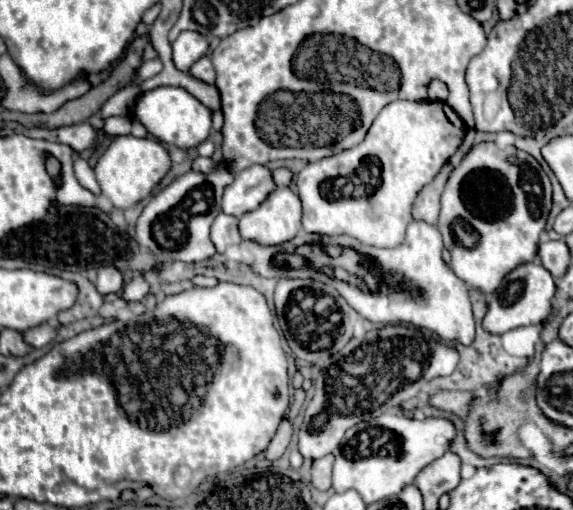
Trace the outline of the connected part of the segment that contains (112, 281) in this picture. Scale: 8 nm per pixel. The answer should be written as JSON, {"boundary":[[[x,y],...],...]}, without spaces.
{"boundary":[[[108,266],[108,268],[100,268],[98,270],[98,278],[96,278],[96,288],[100,294],[120,294],[122,292],[122,286],[124,286],[124,280],[122,280],[122,274],[118,268],[114,266]]]}

